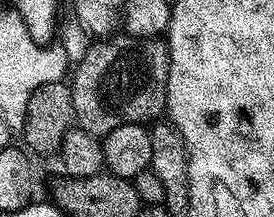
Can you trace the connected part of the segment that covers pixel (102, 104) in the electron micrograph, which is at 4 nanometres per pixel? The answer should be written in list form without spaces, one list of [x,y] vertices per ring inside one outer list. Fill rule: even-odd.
[[[118,35],[94,42],[82,61],[75,68],[73,65],[69,81],[77,127],[99,138],[116,130],[116,126],[149,125],[166,111],[170,69],[167,45],[161,39],[137,40],[134,36]]]

